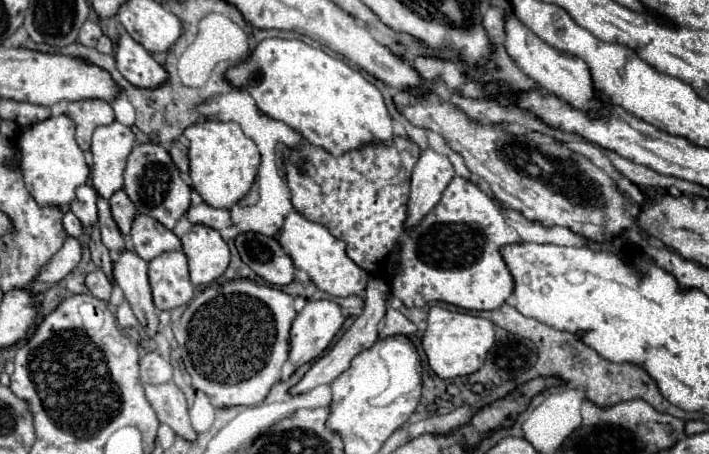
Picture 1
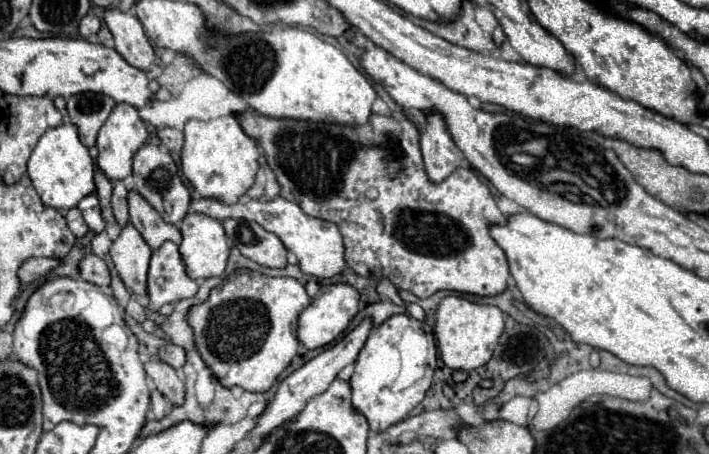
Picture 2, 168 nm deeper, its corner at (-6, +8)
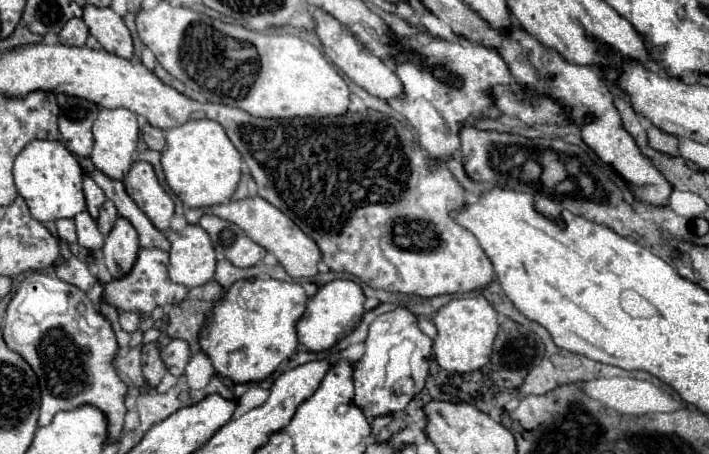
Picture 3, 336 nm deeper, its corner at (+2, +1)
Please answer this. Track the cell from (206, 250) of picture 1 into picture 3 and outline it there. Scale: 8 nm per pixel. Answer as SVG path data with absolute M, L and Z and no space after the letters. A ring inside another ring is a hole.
M186 226L178 232L170 230L168 240L172 244L168 264L170 280L186 288L206 284L216 266L216 254L208 232L200 226Z

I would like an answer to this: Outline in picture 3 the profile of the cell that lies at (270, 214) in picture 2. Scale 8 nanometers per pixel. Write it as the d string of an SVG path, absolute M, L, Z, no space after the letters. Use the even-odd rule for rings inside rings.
M252 196L252 198L242 198L242 200L218 204L212 208L192 208L192 210L186 210L186 222L198 224L200 216L204 216L204 214L214 214L218 218L230 220L236 226L240 226L256 244L260 244L266 252L272 252L292 278L308 278L308 276L318 274L316 264L322 260L318 246L284 212L280 212L276 206L272 206L264 198Z

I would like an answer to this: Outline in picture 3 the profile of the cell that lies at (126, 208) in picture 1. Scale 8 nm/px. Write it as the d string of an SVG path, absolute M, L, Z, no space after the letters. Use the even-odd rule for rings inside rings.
M106 200L104 206L102 206L102 210L100 210L100 216L98 216L98 220L96 220L96 222L98 222L98 230L100 230L104 236L108 236L108 232L112 230L116 218L118 218L118 214L116 214L114 202Z

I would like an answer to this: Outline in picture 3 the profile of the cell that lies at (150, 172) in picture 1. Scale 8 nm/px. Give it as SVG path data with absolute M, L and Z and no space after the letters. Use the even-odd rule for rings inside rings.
M134 162L128 176L124 178L124 186L128 196L152 220L152 224L160 232L166 232L170 228L170 218L174 214L174 202L158 184L152 164Z

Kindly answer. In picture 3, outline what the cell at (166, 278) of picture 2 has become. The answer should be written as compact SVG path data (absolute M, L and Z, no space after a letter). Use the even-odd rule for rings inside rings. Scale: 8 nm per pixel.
M140 248L136 262L134 262L132 270L126 276L112 278L110 282L102 284L104 286L102 300L106 304L114 306L116 310L140 314L140 318L150 318L152 310L156 306L168 306L168 304L182 302L186 298L186 294L188 294L188 288L180 286L180 284L174 284L168 278L166 266L168 266L168 252L158 250L158 248L150 248L150 250L148 248Z

